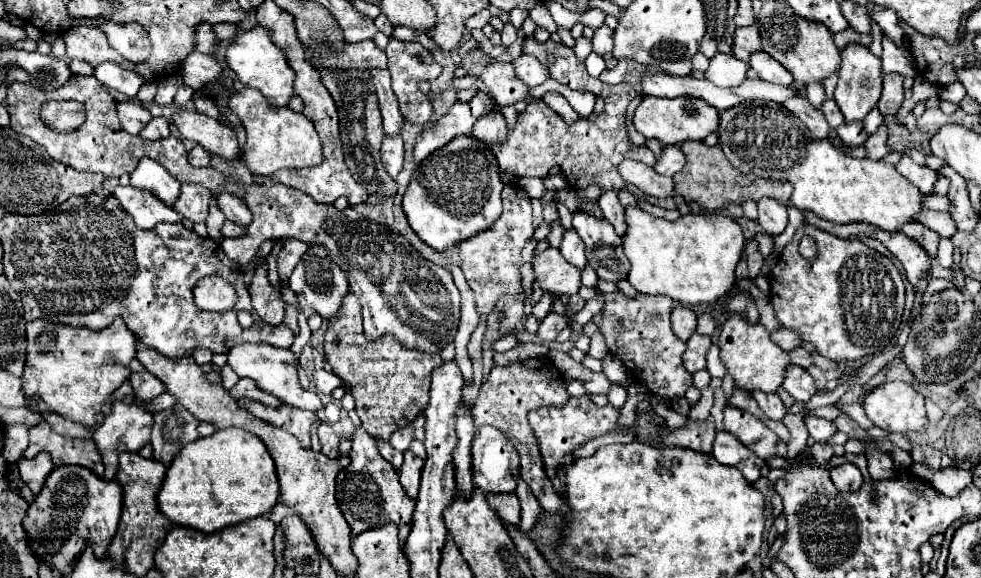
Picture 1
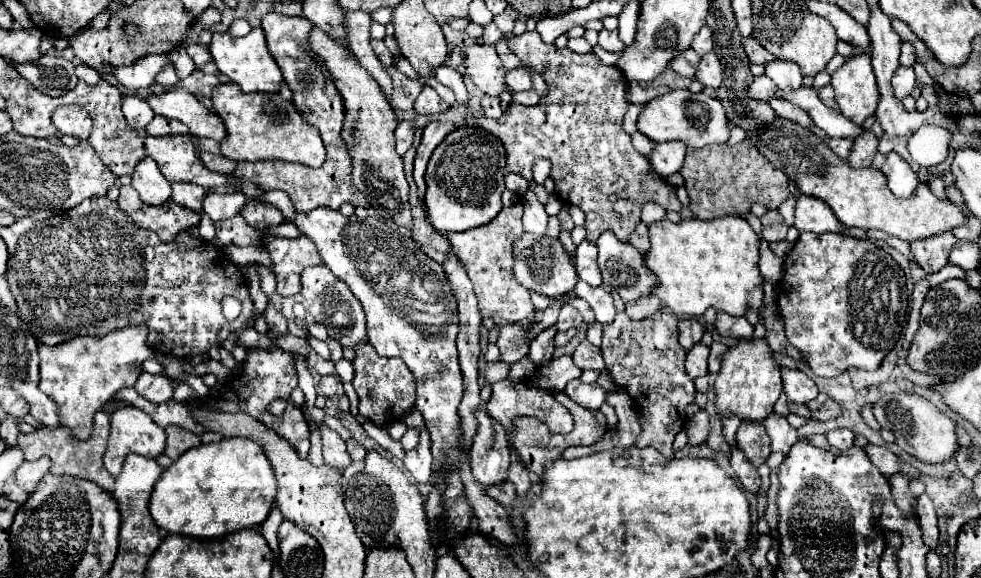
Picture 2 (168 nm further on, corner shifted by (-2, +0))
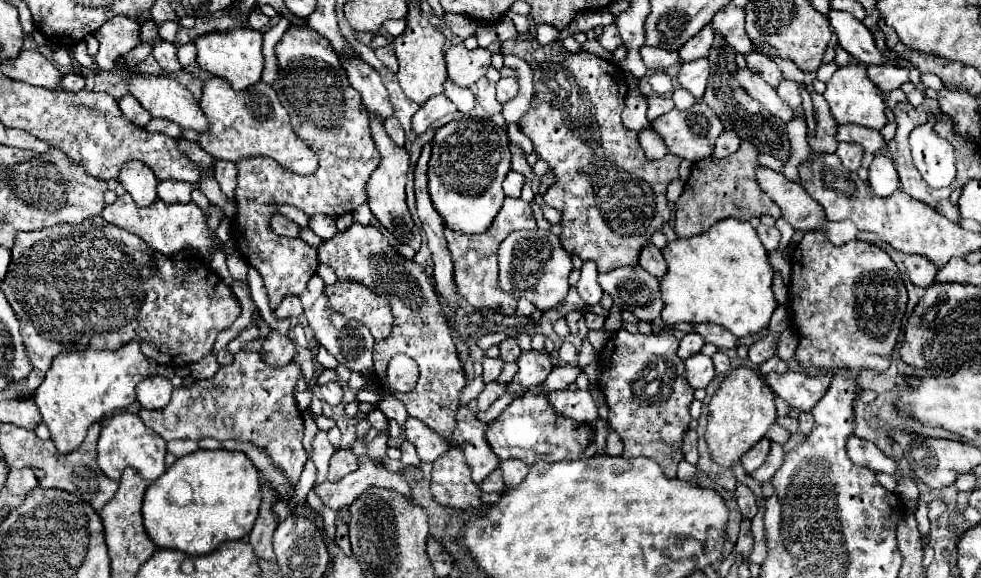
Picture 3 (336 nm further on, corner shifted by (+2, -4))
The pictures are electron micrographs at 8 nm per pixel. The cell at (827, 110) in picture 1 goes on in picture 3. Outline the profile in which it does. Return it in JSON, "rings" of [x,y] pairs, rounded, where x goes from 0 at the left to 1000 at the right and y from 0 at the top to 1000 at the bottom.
{"rings":[[[827,159],[827,173],[829,173],[829,190],[831,190],[831,225],[825,232],[825,253],[829,263],[835,266],[849,266],[853,260],[853,211],[849,208],[847,194],[845,194],[845,180],[843,173],[833,163]]]}

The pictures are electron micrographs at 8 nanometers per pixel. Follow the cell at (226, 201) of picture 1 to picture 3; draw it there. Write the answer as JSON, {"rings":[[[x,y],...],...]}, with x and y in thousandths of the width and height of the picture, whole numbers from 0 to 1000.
{"rings":[[[280,370],[280,374],[278,374],[276,394],[278,394],[278,401],[282,401],[284,408],[295,408],[295,412],[303,412],[305,401],[307,401],[307,394],[305,394],[299,381],[291,377],[288,370]]]}

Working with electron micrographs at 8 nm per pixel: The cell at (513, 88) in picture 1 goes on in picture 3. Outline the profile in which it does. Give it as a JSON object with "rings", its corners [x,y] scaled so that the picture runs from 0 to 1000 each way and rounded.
{"rings":[[[464,76],[454,90],[454,111],[458,135],[468,149],[478,152],[496,128],[501,90],[496,83],[476,87],[472,76]]]}

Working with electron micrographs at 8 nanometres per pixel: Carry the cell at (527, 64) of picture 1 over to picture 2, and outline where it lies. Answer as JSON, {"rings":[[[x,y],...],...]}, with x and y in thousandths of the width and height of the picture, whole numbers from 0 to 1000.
{"rings":[[[535,114],[519,121],[515,138],[517,138],[519,156],[523,156],[523,159],[531,159],[531,156],[541,156],[543,152],[543,131],[541,131],[539,118],[535,118]]]}

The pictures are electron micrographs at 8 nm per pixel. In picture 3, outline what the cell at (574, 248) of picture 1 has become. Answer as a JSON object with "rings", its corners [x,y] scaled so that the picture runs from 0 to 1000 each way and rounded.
{"rings":[[[596,453],[596,457],[594,457],[588,502],[590,502],[592,519],[594,519],[598,529],[607,529],[607,526],[613,522],[615,502],[613,502],[613,495],[611,495],[611,488],[609,488],[609,464],[607,464],[604,453]]]}

